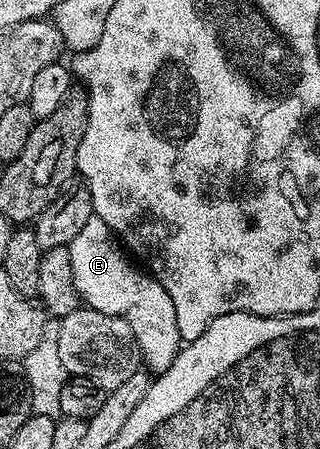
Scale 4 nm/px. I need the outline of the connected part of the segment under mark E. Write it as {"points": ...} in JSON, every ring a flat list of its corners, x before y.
{"points":[[90,218,69,247,73,280,79,299,89,309,128,320,147,371,161,372,168,369,184,345,180,327,176,325,176,307,172,304,172,296,164,292,153,274,142,268,137,270,126,259,127,251,110,231,108,224,104,224,104,220]]}

